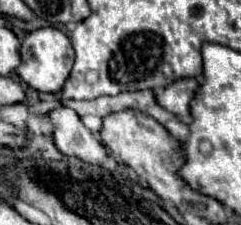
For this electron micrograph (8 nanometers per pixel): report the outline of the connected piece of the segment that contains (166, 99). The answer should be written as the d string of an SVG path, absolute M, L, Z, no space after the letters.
M179 79L173 85L165 87L157 93L159 105L163 105L167 111L171 111L177 117L189 117L191 115L191 101L195 97L195 91L199 87L199 79Z

